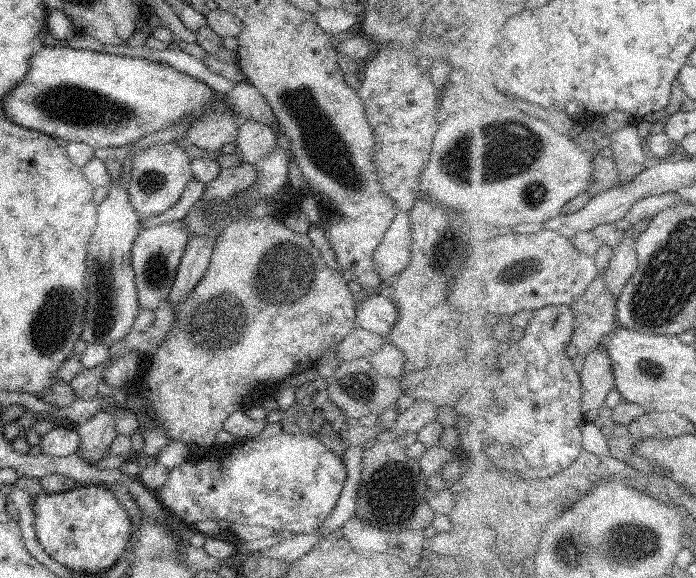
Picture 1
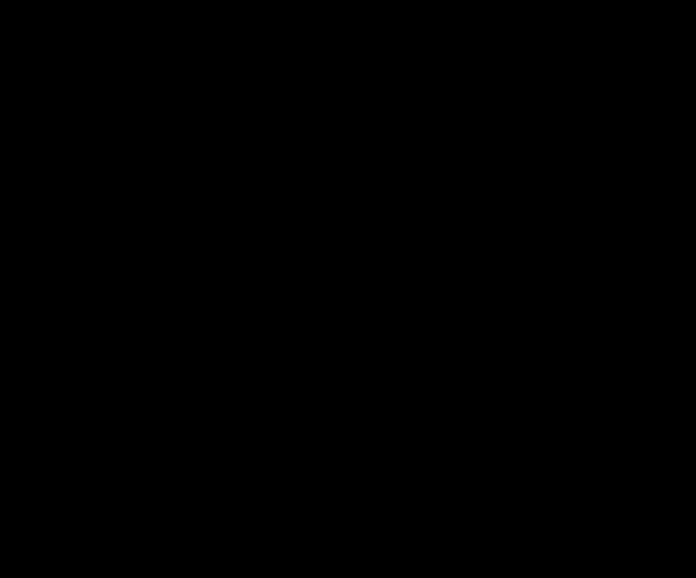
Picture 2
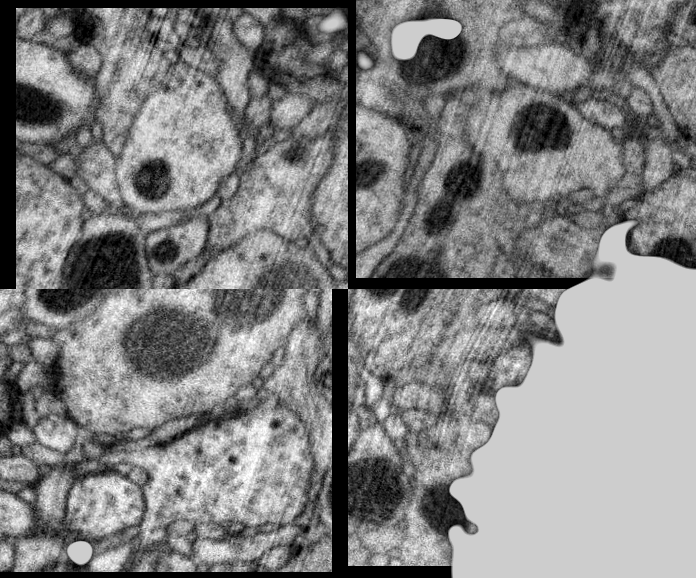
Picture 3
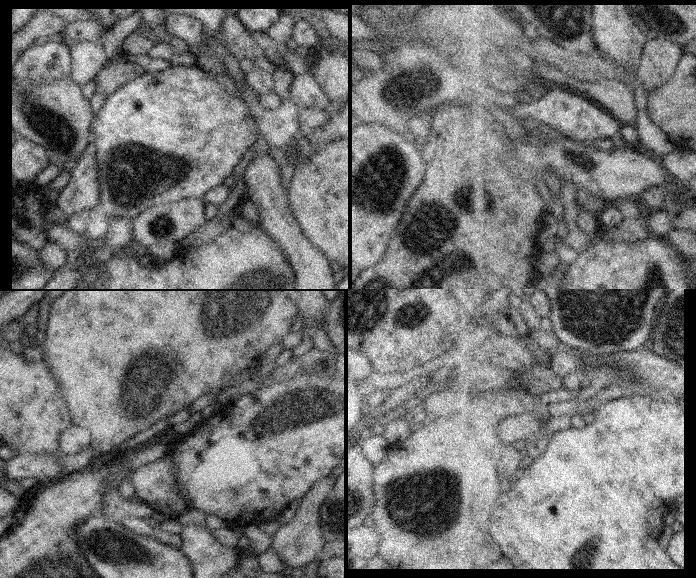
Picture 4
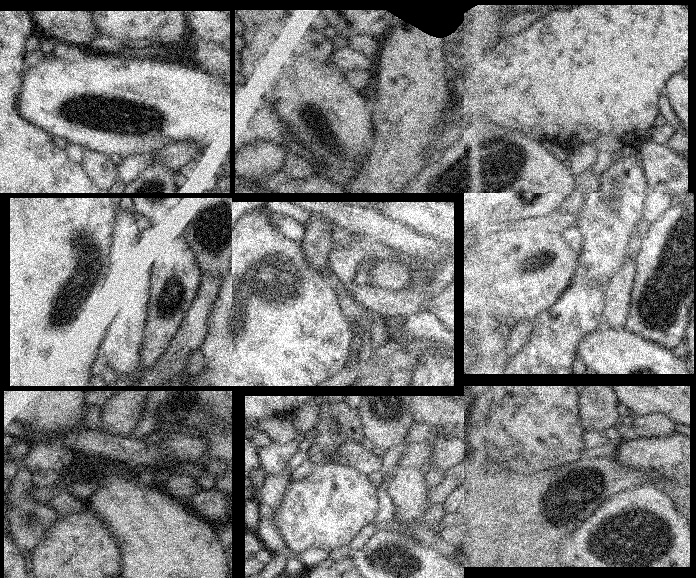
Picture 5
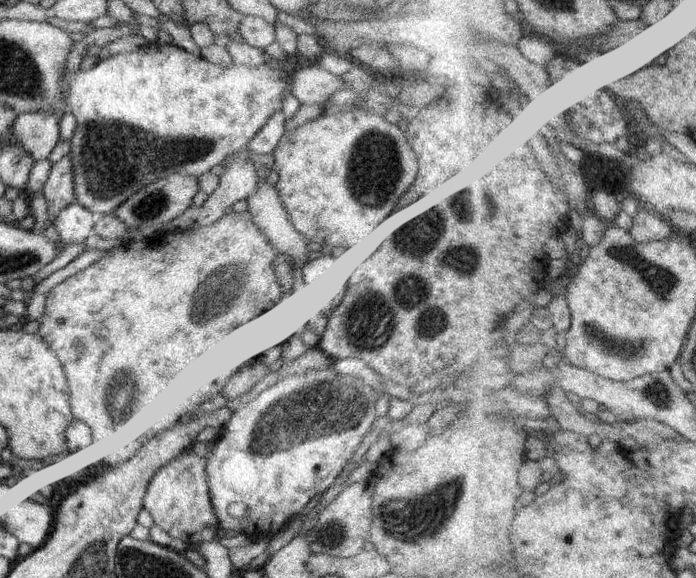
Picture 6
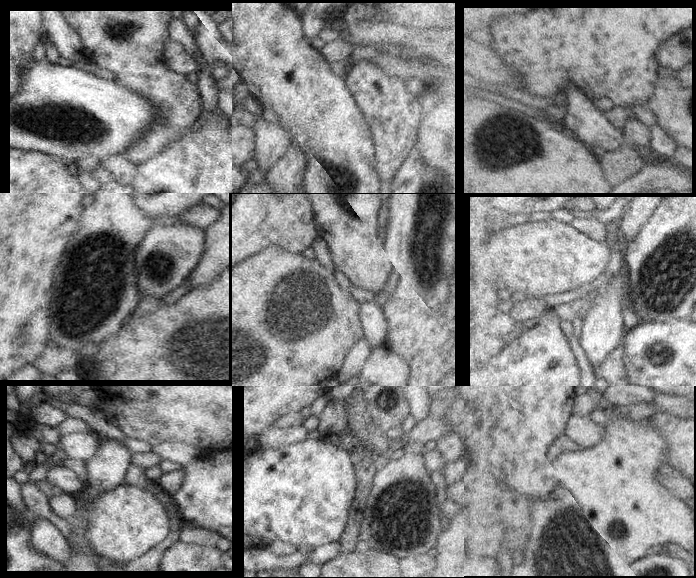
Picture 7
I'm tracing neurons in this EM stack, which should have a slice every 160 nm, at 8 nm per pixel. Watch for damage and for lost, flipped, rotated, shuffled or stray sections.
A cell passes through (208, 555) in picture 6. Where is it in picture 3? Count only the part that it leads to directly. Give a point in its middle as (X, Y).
(232, 549)

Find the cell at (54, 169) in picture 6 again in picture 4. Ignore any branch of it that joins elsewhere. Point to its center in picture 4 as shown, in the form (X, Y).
(81, 193)

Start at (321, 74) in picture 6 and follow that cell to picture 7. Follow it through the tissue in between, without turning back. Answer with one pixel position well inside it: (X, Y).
(271, 143)

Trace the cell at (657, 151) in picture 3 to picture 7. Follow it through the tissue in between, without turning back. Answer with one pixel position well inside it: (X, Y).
(642, 208)

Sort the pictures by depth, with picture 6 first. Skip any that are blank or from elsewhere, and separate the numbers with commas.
6, 4, 3, 7, 1, 5

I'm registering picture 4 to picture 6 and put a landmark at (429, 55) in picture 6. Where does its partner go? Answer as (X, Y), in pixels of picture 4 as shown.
(441, 72)

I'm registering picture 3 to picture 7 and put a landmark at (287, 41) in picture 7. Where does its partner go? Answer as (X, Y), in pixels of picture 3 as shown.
(312, 53)

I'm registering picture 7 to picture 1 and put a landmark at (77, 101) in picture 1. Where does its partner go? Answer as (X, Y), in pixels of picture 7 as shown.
(94, 125)

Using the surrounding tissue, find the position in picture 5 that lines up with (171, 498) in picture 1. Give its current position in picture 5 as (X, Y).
(189, 513)

